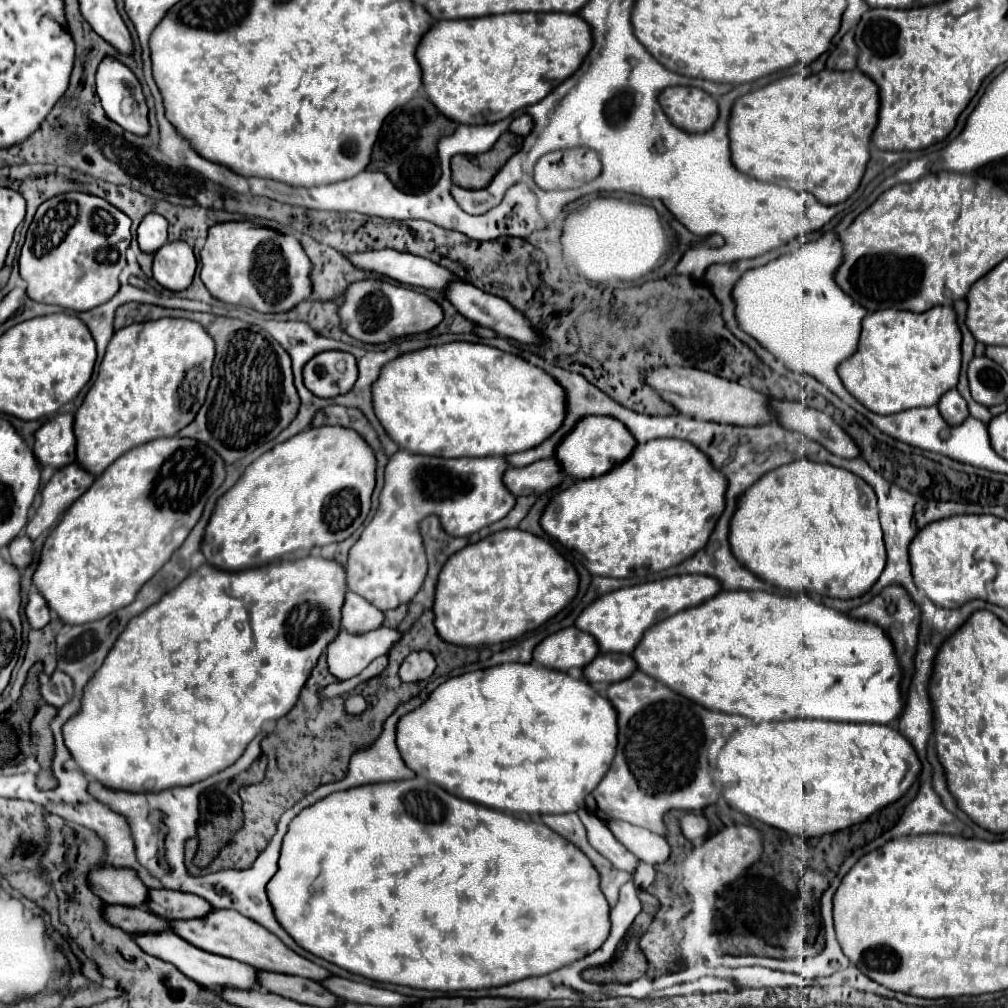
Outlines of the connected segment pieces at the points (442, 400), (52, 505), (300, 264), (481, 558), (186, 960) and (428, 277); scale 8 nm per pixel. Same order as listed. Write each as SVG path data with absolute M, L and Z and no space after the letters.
M454 341L454 343L444 343L444 345L436 345L436 347L426 347L426 349L402 353L396 359L392 359L390 363L386 363L380 371L380 377L372 383L372 405L374 405L374 413L378 413L380 425L386 429L388 437L400 449L406 449L410 453L438 455L438 457L446 457L446 459L484 457L484 455L502 455L504 457L508 453L518 453L518 451L526 451L526 449L540 445L546 437L550 437L550 433L554 433L562 425L562 419L564 419L564 389L548 373L544 373L542 369L522 361L520 357L514 357L510 353L496 349L496 347L488 347L488 345L480 345L480 343Z
M78 463L54 471L52 479L42 489L42 503L36 515L24 529L26 535L36 539L42 531L50 529L60 519L60 515L94 483L94 479L96 477L80 469Z
M250 221L214 225L200 251L200 261L200 277L212 297L230 305L246 305L260 313L286 313L314 291L310 277L312 263L300 241L274 229L254 227Z
M520 528L496 531L456 551L442 567L434 595L438 635L454 645L492 645L538 629L578 591L578 573L548 541Z
M174 931L158 933L158 937L138 937L138 933L134 933L130 937L144 953L150 953L152 957L160 957L166 963L172 963L178 971L182 971L186 977L190 977L192 981L196 981L198 985L202 985L206 989L218 989L218 987L254 989L254 987L258 987L254 967L250 967L246 963L240 963L240 961L234 961L234 959L228 959L228 957L222 957L222 955L202 951L202 949L186 943L184 939L180 939Z
M394 249L354 253L350 255L350 261L356 267L376 271L400 283L424 289L436 289L440 293L446 293L446 285L450 285L450 281L460 281L450 269L432 263L430 259L422 259L410 253L400 253Z

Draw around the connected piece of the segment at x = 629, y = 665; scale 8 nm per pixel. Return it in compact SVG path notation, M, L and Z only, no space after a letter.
M600 653L590 665L582 669L588 683L616 683L630 677L636 671L636 663L626 653Z

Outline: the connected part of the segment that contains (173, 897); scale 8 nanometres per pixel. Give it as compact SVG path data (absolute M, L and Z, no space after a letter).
M148 889L150 901L146 901L146 907L162 917L164 921L170 919L196 919L204 917L212 911L208 901L202 901L202 897L182 891L168 891L168 889Z

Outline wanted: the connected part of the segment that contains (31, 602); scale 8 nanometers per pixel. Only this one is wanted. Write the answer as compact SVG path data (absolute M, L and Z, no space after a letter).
M32 587L28 593L28 603L26 603L26 619L32 629L42 629L50 621L50 609L44 601L44 597Z

